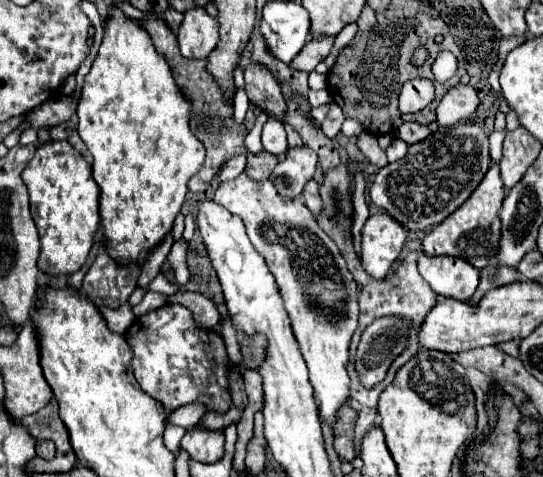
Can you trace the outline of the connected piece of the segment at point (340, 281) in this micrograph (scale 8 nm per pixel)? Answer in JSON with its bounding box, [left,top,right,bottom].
[214,173,360,429]

